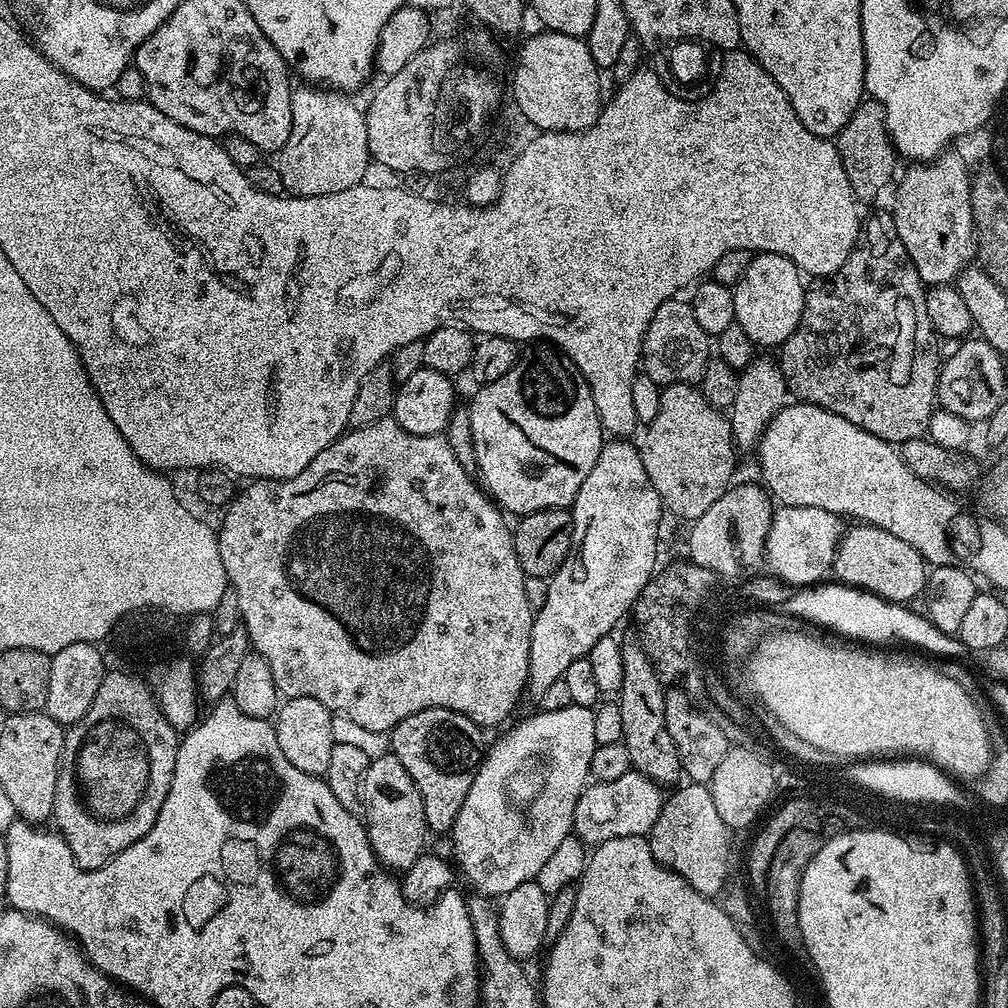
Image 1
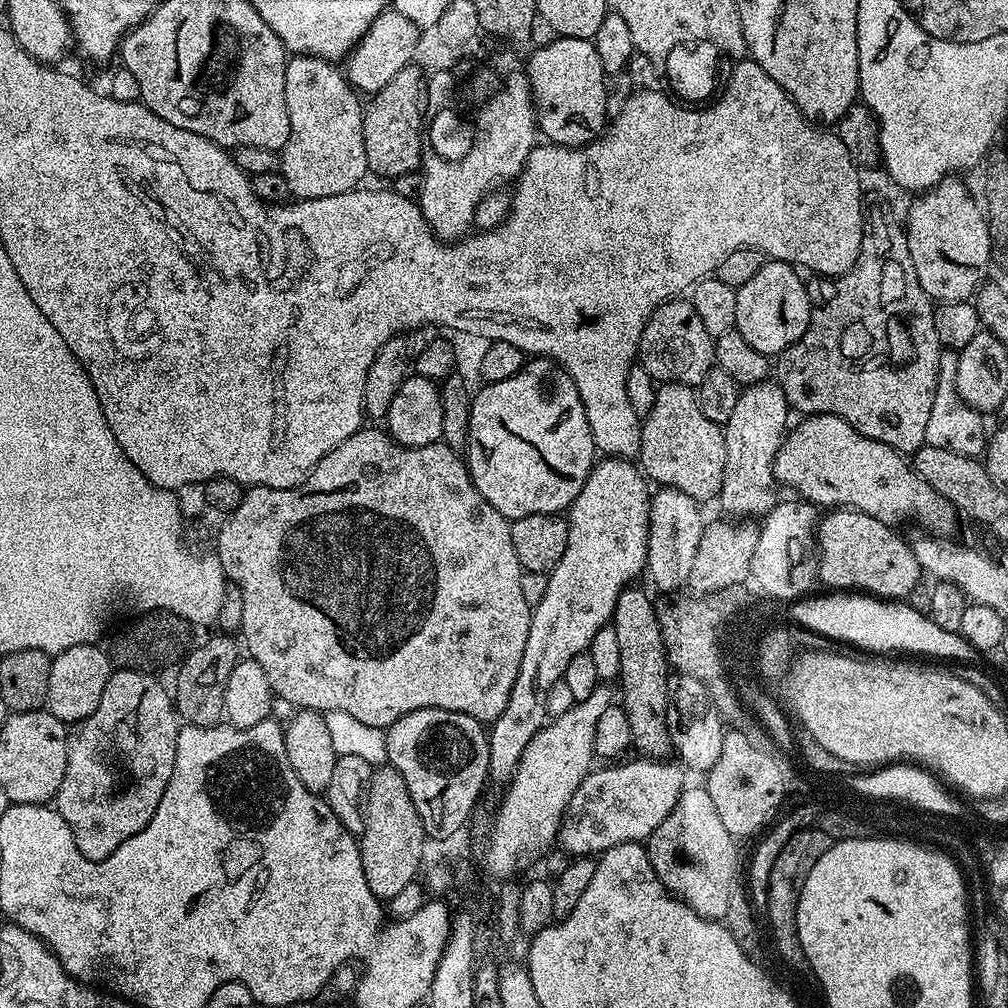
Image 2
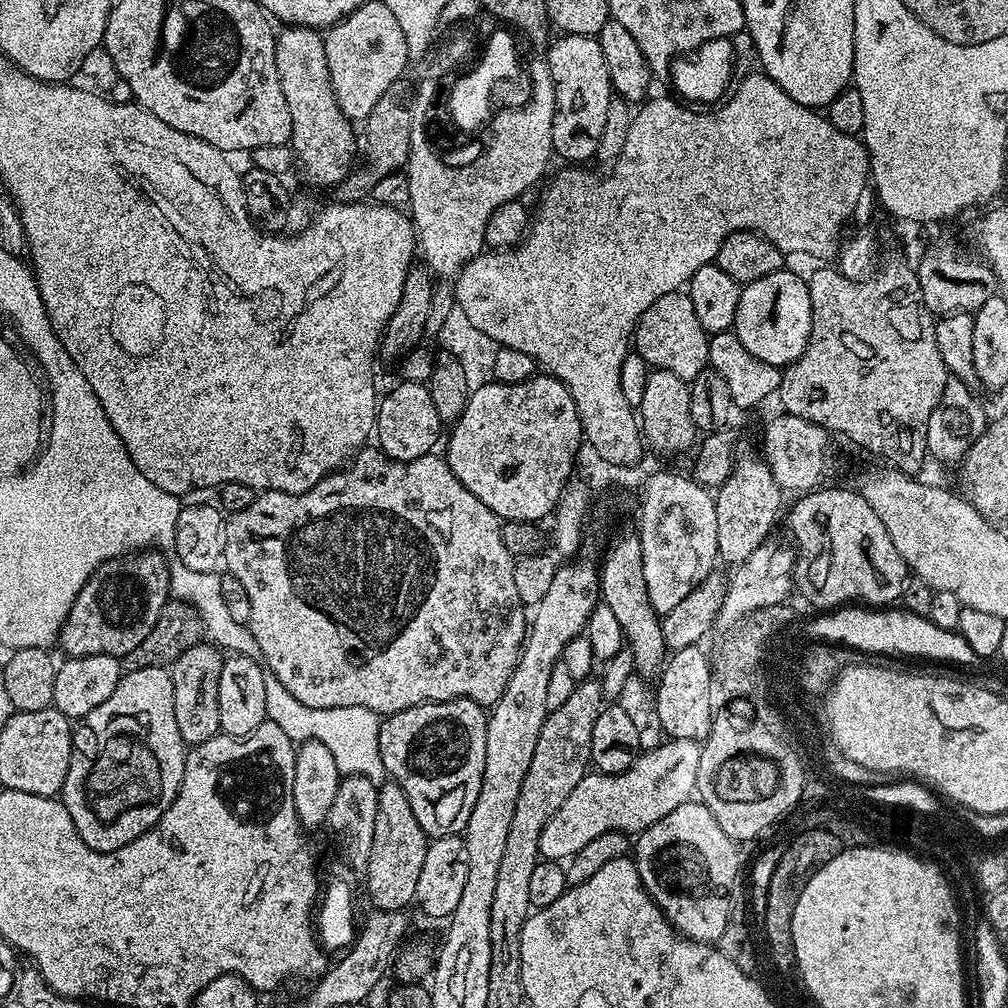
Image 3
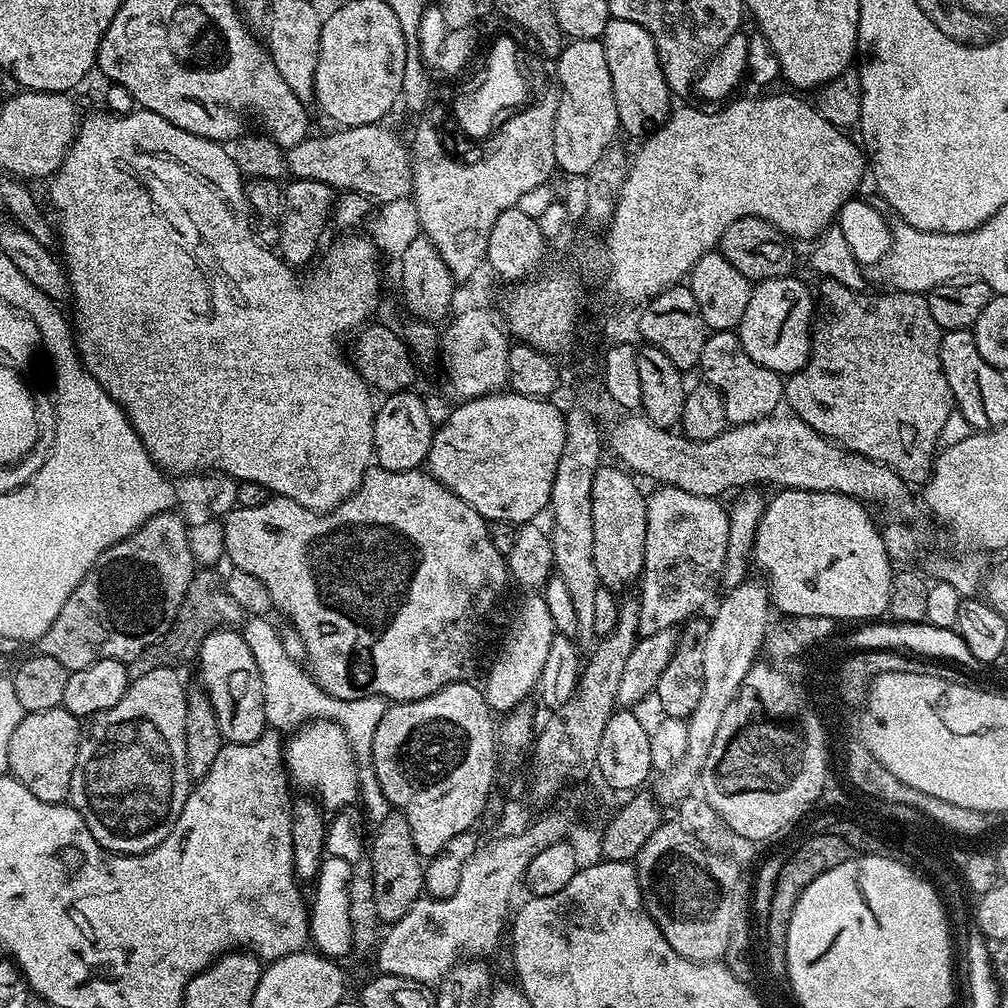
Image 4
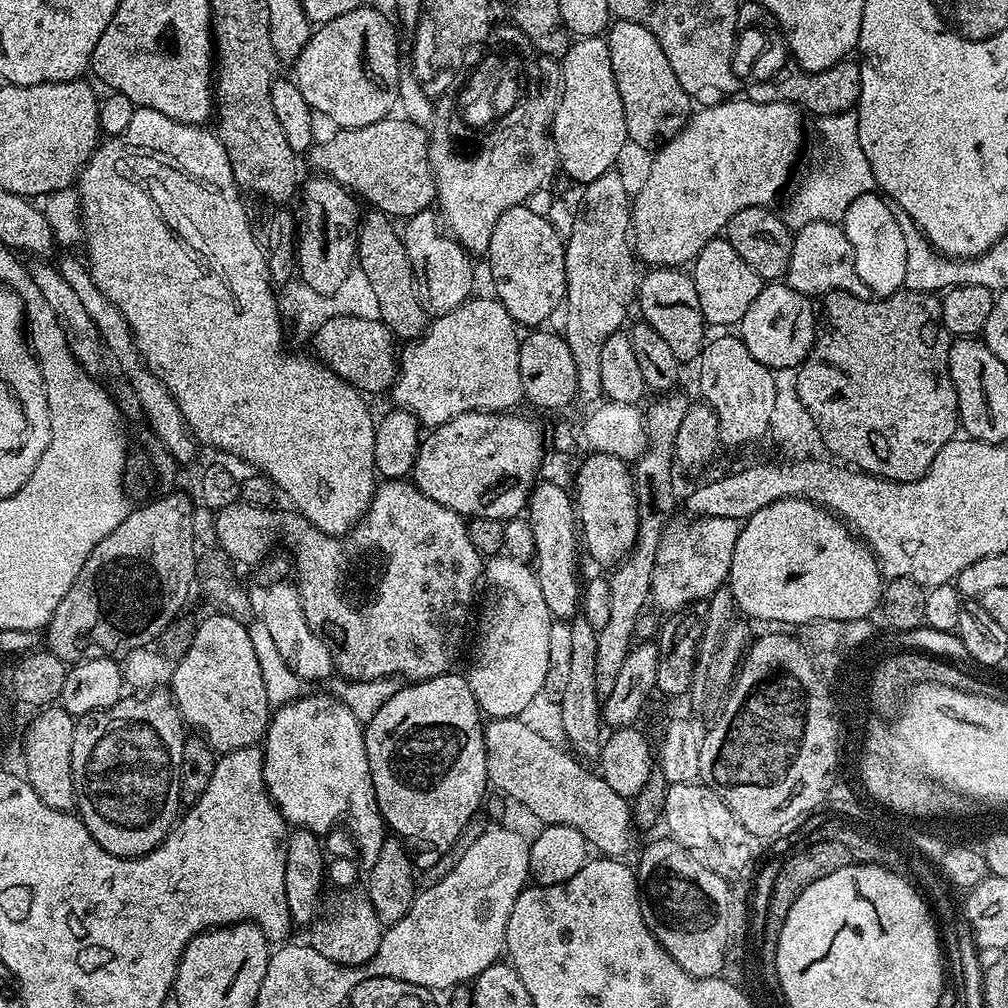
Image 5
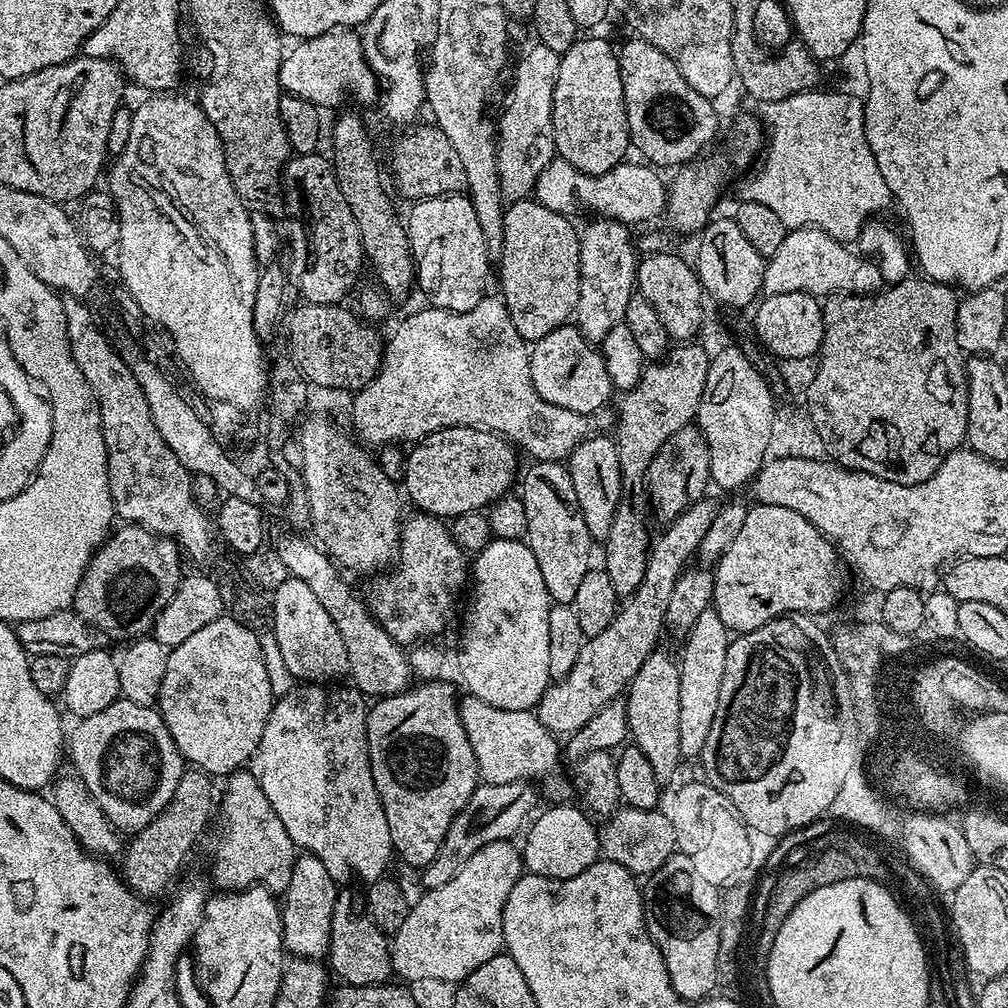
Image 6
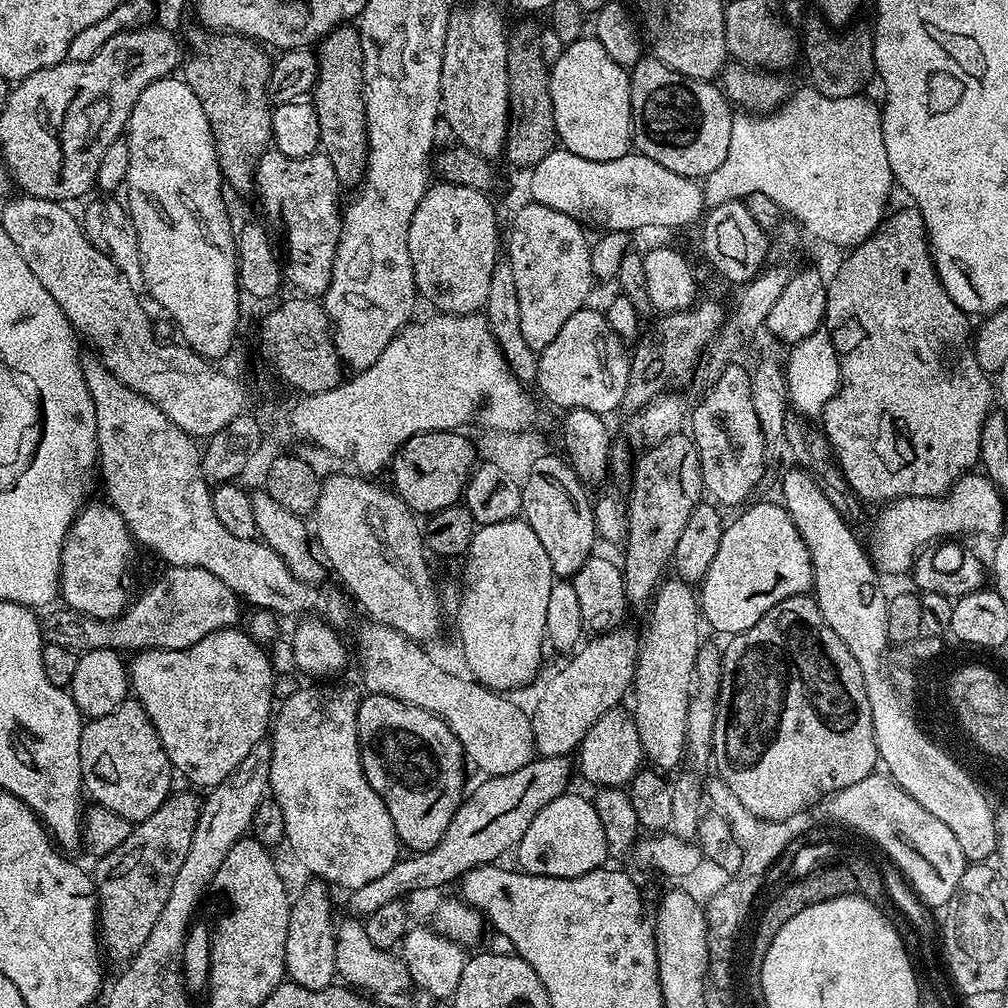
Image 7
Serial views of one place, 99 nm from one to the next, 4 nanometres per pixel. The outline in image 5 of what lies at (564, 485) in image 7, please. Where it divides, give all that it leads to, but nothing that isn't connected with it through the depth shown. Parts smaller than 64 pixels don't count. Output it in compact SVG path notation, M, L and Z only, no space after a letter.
M541 479L533 487L526 505L526 515L532 521L536 554L534 571L542 586L542 598L560 622L571 621L582 604L582 580L576 577L578 552L578 515L573 497L560 484Z

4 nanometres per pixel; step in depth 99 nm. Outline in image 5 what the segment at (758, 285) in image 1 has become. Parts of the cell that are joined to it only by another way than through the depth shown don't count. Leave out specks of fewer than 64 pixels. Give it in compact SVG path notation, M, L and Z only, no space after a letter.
M768 282L750 302L750 310L741 318L738 325L740 340L767 368L799 369L804 359L812 351L818 331L818 316L812 313L813 301L798 290L789 288L784 282Z

